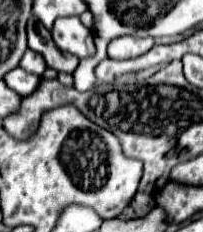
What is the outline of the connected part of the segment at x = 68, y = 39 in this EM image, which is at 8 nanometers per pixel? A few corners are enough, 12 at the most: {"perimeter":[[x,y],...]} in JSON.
{"perimeter":[[79,17],[57,19],[51,33],[61,51],[79,59],[95,51]]}

